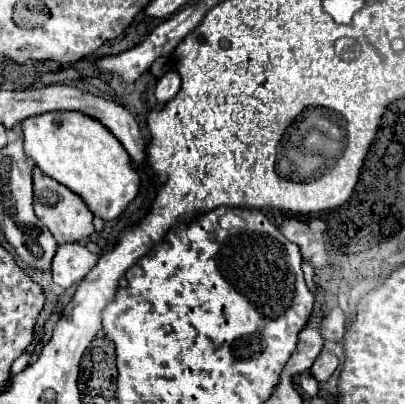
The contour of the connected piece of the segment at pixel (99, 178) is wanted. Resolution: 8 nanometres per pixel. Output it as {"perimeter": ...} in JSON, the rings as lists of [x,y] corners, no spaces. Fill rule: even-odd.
{"perimeter":[[[53,111],[29,117],[29,121],[21,123],[21,127],[27,157],[31,157],[43,173],[75,191],[93,215],[103,221],[117,219],[137,197],[141,179],[129,153],[97,119],[91,119],[79,111]]]}

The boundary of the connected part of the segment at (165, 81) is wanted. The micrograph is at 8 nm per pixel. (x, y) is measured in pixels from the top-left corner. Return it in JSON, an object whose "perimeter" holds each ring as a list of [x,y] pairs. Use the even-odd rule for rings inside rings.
{"perimeter":[[[169,71],[165,73],[163,77],[157,79],[157,85],[155,85],[155,97],[159,103],[167,103],[169,99],[173,99],[177,95],[181,87],[181,77],[177,71]]]}

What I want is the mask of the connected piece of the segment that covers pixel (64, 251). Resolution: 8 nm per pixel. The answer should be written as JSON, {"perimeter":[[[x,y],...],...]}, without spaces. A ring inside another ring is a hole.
{"perimeter":[[[65,243],[57,247],[57,253],[51,261],[53,281],[61,287],[71,287],[81,281],[97,263],[97,255],[89,253],[79,243]]]}

